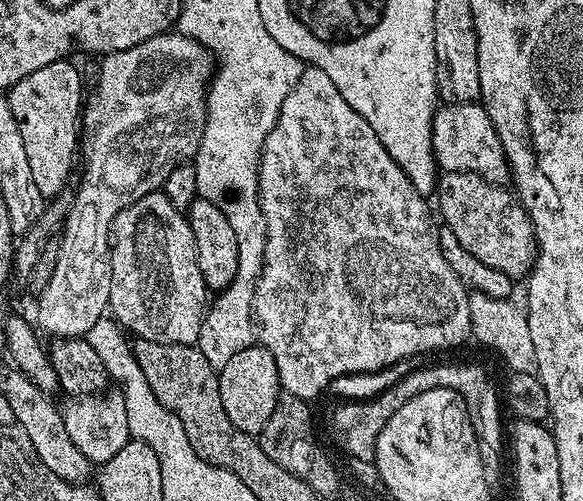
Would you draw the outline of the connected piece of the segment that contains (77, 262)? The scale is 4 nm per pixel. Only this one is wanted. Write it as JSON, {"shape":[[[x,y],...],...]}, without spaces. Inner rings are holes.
{"shape":[[[177,30],[161,32],[156,38],[148,38],[148,42],[140,42],[140,46],[111,52],[103,55],[101,60],[98,89],[85,97],[80,117],[80,156],[86,159],[86,169],[82,172],[78,193],[73,193],[70,212],[60,233],[62,249],[56,260],[56,270],[52,270],[52,282],[48,282],[48,290],[37,297],[37,327],[53,338],[85,337],[86,332],[107,315],[112,278],[109,259],[104,258],[102,231],[113,225],[114,216],[120,210],[159,191],[176,166],[193,161],[206,125],[207,89],[216,71],[216,60],[211,51]]]}

